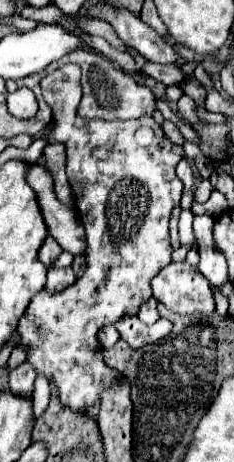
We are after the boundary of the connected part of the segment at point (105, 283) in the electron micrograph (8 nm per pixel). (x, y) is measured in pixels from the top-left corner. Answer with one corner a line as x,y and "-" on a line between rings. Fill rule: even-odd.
65,64
41,80
41,90
55,118
49,142
61,142
67,146
67,178
73,190
75,210
87,236
87,268
73,286
59,294
49,294
45,288
37,292
21,316
17,332
21,334
19,346
29,346
27,360
39,374
45,374
49,382
59,388
61,404
77,412
87,412
87,408
99,400
101,392
109,388
119,374
103,362
97,332
105,324
113,324
123,316
135,316
143,302
151,298
153,276
171,264
173,246
169,240
169,216
181,200
183,182
177,178
175,166
183,158
183,148
167,140
161,126
151,116
117,122
79,118
77,108
83,96
79,78
81,68
77,64

